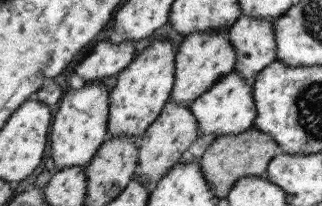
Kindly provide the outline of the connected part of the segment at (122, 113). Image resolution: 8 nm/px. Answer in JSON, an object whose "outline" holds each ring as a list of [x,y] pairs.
{"outline":[[[149,39],[142,44],[144,50],[116,75],[116,84],[108,94],[108,137],[133,135],[140,138],[143,131],[157,119],[162,106],[169,99],[174,81],[174,56],[169,42]]]}

